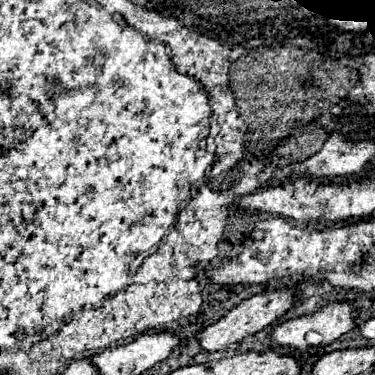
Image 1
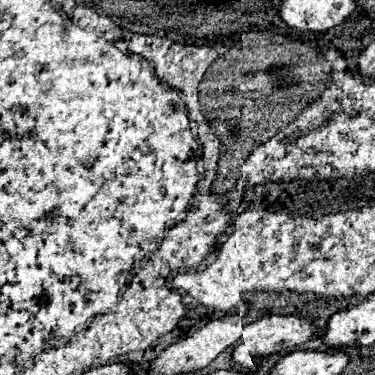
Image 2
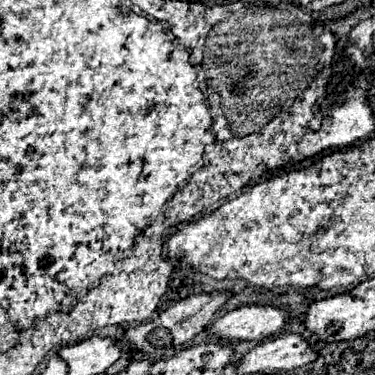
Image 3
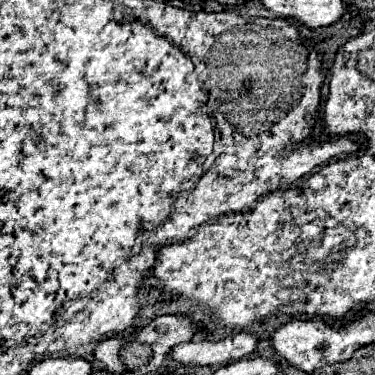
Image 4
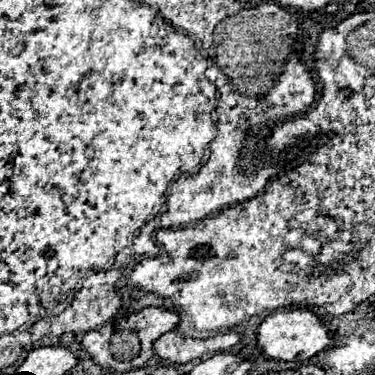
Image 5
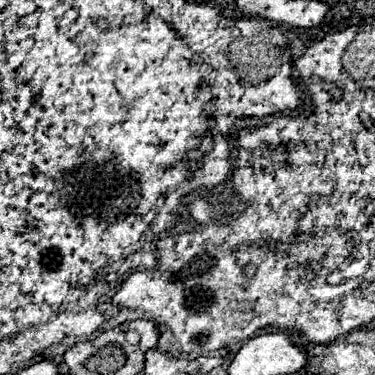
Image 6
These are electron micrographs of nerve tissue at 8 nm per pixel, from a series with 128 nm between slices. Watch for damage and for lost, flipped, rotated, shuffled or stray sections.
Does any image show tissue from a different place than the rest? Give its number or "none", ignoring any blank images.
none

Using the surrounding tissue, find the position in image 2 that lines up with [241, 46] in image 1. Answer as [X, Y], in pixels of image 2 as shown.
[220, 60]

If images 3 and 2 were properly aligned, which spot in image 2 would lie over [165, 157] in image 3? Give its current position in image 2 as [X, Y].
[160, 193]

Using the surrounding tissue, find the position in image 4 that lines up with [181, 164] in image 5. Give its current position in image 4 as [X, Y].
[177, 180]

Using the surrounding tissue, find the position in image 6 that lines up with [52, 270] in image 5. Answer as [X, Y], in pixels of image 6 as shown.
[52, 278]

